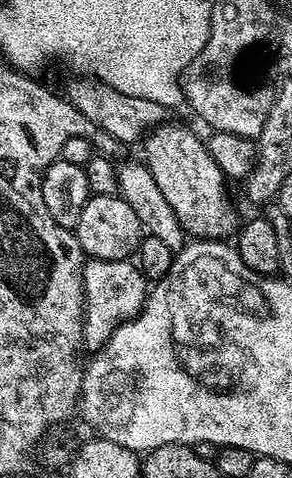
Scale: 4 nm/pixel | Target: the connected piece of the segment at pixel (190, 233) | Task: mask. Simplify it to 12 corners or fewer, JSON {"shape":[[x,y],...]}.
{"shape":[[164,122],[145,165],[188,237],[236,231],[204,137]]}

